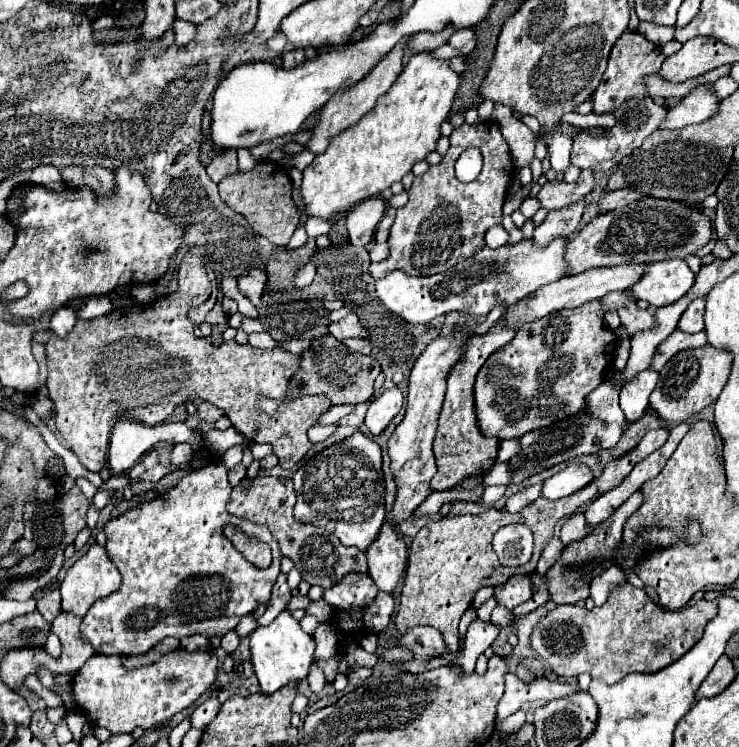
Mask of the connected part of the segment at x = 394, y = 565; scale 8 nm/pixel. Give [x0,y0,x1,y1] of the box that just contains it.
[364,522,406,594]

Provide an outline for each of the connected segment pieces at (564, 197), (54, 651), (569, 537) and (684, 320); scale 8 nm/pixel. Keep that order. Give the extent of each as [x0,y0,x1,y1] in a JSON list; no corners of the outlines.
[[538,170,594,210],[44,630,62,658],[560,512,588,546],[678,300,704,332]]

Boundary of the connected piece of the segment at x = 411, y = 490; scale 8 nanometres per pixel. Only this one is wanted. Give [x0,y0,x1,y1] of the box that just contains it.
[388,324,470,526]

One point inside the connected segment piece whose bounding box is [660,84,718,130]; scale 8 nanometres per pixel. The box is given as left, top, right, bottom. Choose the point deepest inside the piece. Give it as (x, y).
(700, 104)

